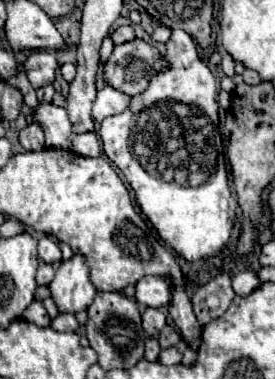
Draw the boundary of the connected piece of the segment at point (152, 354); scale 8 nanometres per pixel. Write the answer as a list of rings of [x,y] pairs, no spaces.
[[[146,338],[146,350],[144,350],[144,358],[146,358],[146,360],[150,360],[150,362],[156,362],[156,360],[158,360],[158,354],[160,354],[158,340],[156,340],[156,338]]]

